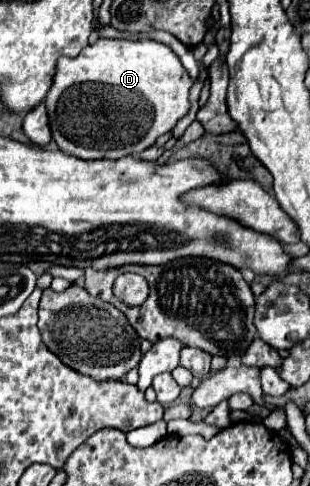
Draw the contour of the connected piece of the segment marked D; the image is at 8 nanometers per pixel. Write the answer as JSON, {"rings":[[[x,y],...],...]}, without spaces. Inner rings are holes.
{"rings":[[[97,38],[97,40],[95,40],[95,42],[93,42],[93,44],[89,44],[89,46],[87,46],[87,48],[85,48],[85,50],[81,50],[81,54],[79,54],[79,56],[77,56],[77,58],[61,58],[61,60],[59,60],[59,62],[57,62],[57,72],[55,72],[55,78],[53,78],[53,86],[51,86],[51,90],[49,90],[49,94],[47,94],[47,100],[45,100],[45,102],[47,102],[47,112],[49,112],[49,118],[51,118],[51,128],[53,128],[53,130],[51,130],[51,132],[53,132],[53,138],[55,138],[55,142],[57,142],[57,146],[59,146],[59,148],[61,148],[61,150],[63,150],[63,152],[65,152],[65,154],[71,154],[71,156],[77,156],[77,158],[83,158],[83,160],[97,160],[97,158],[123,158],[123,156],[139,156],[139,154],[141,154],[141,152],[143,152],[143,150],[147,150],[147,148],[151,148],[151,146],[153,146],[153,144],[155,144],[155,140],[157,140],[157,138],[159,138],[159,136],[163,136],[163,134],[165,134],[165,132],[169,132],[169,130],[173,130],[173,128],[175,128],[175,124],[177,124],[177,122],[179,122],[179,120],[181,120],[181,118],[183,118],[183,116],[185,116],[185,114],[187,114],[187,112],[189,112],[189,106],[191,106],[191,104],[189,104],[189,90],[191,90],[191,86],[193,86],[193,80],[191,80],[191,78],[189,78],[189,74],[187,74],[187,70],[185,70],[185,68],[183,68],[183,64],[181,64],[181,60],[179,60],[179,58],[177,58],[177,54],[175,54],[175,52],[173,52],[173,50],[171,50],[171,48],[169,48],[169,46],[165,46],[165,44],[161,44],[161,42],[155,42],[155,40],[149,40],[149,38],[145,38],[145,40],[109,40],[109,38]],[[67,106],[69,106],[69,112],[71,112],[71,110],[73,110],[73,106],[75,106],[75,108],[77,108],[77,112],[79,112],[79,114],[81,114],[81,116],[83,116],[83,118],[79,118],[79,116],[77,116],[77,114],[73,114],[73,116],[69,116],[69,118],[67,118]],[[75,120],[77,120],[77,122],[81,122],[81,124],[83,124],[83,126],[73,126],[73,128],[83,128],[83,130],[81,130],[81,132],[65,132],[65,130],[67,130],[67,128],[69,128],[69,126],[71,126],[71,122],[75,122]]]}

